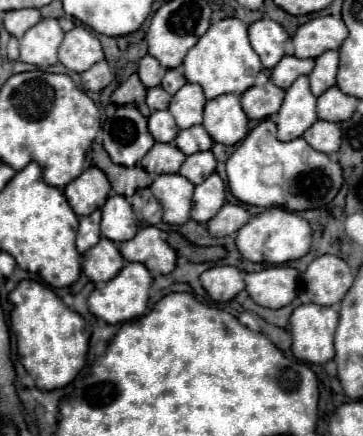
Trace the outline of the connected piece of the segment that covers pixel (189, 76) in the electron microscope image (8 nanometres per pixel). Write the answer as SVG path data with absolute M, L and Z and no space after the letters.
M235 17L221 19L209 27L209 33L197 41L193 49L189 49L183 61L183 73L189 83L197 83L203 87L207 99L215 99L223 93L241 95L249 87L253 87L257 73L263 69L259 55L253 51L247 39L247 25Z

